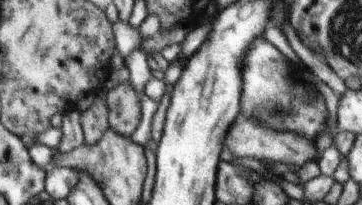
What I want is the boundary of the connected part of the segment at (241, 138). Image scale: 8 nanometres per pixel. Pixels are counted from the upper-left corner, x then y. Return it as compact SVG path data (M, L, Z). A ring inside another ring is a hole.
M242 118L236 120L226 136L226 148L234 154L234 156L252 156L252 158L266 158L272 162L280 162L287 165L304 166L307 162L318 160L320 154L317 155L315 140L308 140L302 134L294 134L294 132L272 132L270 128L260 128L260 124Z

